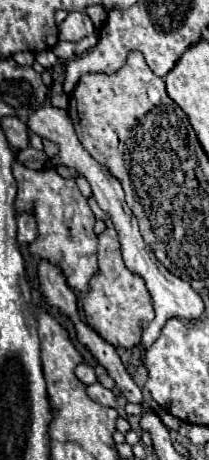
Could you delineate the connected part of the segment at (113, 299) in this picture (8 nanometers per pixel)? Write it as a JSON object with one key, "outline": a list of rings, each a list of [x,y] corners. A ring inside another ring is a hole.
{"outline":[[[99,251],[99,273],[91,277],[89,291],[83,299],[85,321],[105,339],[107,343],[123,349],[131,349],[141,343],[141,331],[153,321],[151,295],[139,275],[127,271],[125,265],[101,265]]]}

